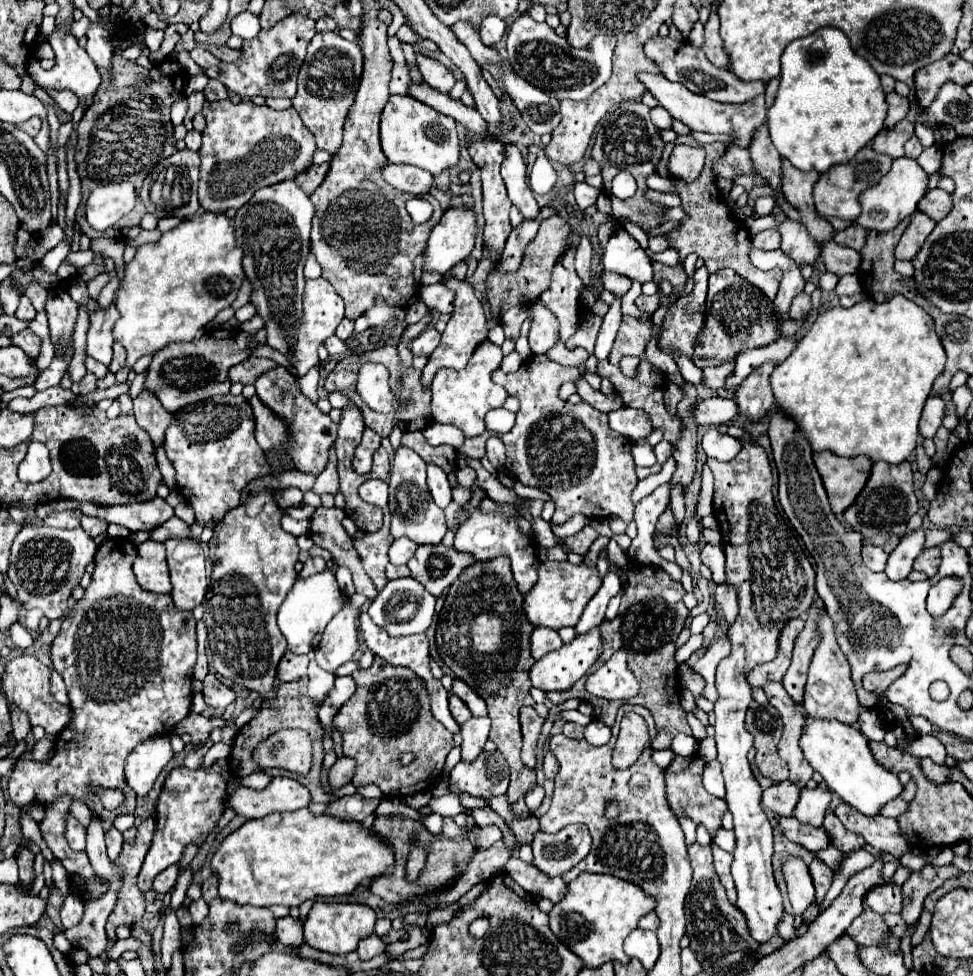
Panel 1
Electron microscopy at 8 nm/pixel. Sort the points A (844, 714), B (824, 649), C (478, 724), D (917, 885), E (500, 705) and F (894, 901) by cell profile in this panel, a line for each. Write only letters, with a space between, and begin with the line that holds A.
A B
C
D
E
F

